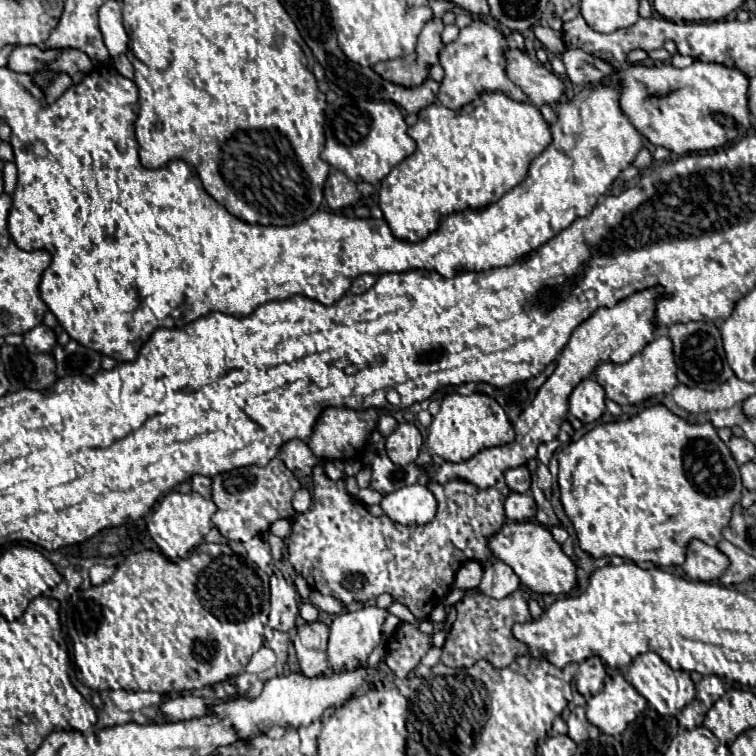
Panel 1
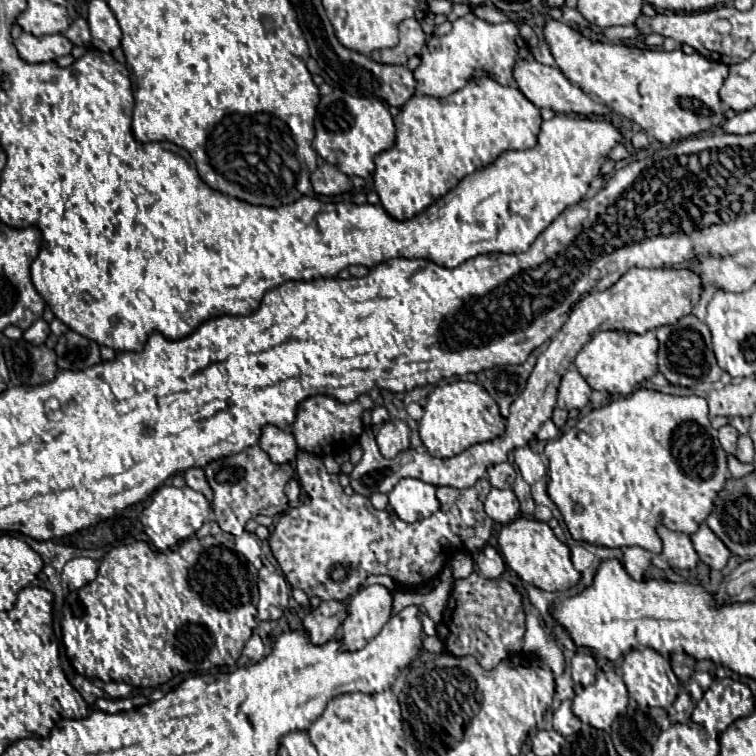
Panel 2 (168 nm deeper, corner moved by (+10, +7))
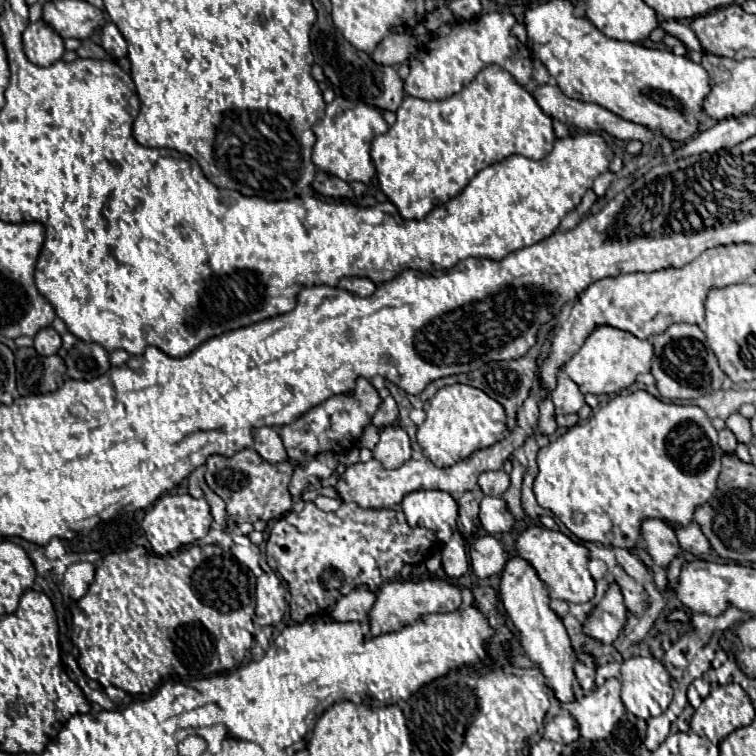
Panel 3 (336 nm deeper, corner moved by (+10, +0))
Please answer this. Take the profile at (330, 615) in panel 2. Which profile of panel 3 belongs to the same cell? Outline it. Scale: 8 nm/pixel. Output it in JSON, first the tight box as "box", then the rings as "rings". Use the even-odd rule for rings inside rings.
{"box":[332,585,376,621],"rings":[[[358,585],[352,593],[344,595],[334,611],[332,611],[332,619],[334,621],[364,621],[372,609],[376,601],[376,593],[370,591],[366,585]]]}

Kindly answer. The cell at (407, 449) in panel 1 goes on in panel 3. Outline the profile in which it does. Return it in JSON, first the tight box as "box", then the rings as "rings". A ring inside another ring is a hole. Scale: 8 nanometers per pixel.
{"box":[372,425,410,469],"rings":[[[388,425],[380,431],[380,441],[372,449],[374,459],[378,459],[386,469],[396,469],[410,459],[410,439],[400,425]]]}

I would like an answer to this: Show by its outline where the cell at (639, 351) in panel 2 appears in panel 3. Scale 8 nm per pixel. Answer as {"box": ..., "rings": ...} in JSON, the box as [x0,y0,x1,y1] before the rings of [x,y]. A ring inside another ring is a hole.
{"box":[564,325,654,393],"rings":[[[598,325],[580,351],[576,351],[570,361],[564,363],[564,373],[582,389],[582,393],[618,393],[624,387],[632,385],[636,381],[638,373],[648,373],[650,371],[650,361],[654,355],[654,347],[650,341],[642,341],[634,337],[628,331],[610,327],[610,325]]]}

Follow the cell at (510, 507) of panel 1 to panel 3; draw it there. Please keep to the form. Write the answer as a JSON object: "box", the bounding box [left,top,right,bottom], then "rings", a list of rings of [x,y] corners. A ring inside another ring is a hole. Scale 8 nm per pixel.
{"box":[478,497,512,533],"rings":[[[484,497],[480,501],[480,513],[478,513],[480,525],[490,533],[504,533],[512,529],[512,515],[506,507],[506,501],[502,497]]]}

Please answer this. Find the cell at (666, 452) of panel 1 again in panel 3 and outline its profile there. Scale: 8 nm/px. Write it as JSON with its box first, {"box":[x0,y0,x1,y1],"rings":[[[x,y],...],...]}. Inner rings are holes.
{"box":[534,389,722,549],"rings":[[[638,389],[634,393],[616,395],[588,421],[574,425],[538,451],[534,495],[538,505],[552,511],[578,539],[630,549],[638,545],[640,523],[648,517],[662,519],[674,527],[692,521],[694,509],[706,503],[716,489],[720,457],[722,449],[718,449],[718,433],[702,409],[694,405],[662,403],[654,395]],[[572,511],[582,511],[584,519],[572,523]]]}

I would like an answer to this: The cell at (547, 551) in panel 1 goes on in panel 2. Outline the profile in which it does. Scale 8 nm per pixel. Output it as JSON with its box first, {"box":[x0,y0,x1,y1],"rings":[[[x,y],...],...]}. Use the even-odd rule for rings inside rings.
{"box":[498,518,580,592],"rings":[[[516,518],[510,524],[504,524],[498,532],[498,548],[506,560],[506,564],[528,584],[546,590],[546,592],[558,592],[568,590],[580,580],[580,572],[574,570],[570,562],[570,548],[562,544],[552,528],[546,522],[532,520],[532,518]]]}

